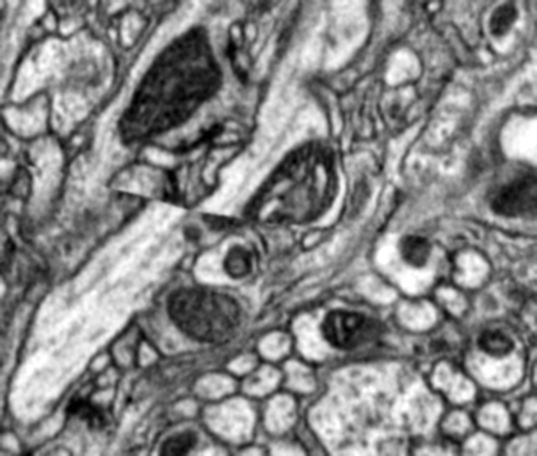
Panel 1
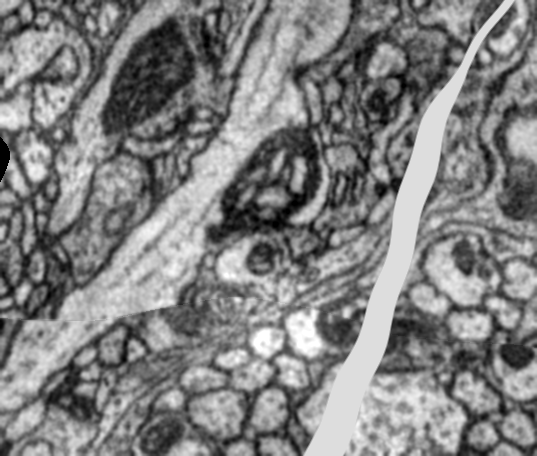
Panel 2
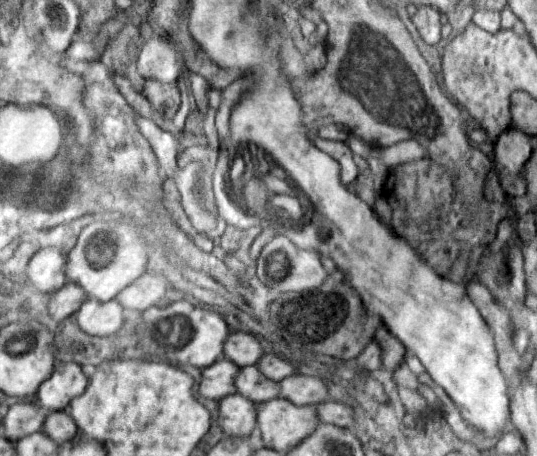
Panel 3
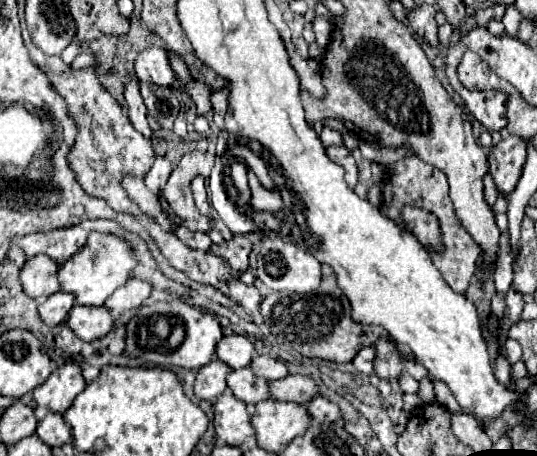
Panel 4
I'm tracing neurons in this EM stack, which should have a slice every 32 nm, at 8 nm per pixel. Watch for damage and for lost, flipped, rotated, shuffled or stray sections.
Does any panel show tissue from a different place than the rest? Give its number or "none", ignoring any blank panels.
none

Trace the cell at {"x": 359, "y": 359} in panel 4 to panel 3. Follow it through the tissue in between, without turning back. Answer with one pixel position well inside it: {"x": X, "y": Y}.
{"x": 372, "y": 357}

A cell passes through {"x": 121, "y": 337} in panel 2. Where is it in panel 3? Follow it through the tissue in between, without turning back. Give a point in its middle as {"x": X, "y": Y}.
{"x": 393, "y": 353}

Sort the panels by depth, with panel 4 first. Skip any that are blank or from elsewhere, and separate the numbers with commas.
4, 2, 1, 3

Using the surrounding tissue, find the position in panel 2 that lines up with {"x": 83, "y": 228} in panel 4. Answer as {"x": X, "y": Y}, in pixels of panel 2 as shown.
{"x": 481, "y": 234}

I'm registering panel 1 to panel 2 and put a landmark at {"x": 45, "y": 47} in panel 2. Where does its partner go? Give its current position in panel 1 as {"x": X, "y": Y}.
{"x": 67, "y": 56}

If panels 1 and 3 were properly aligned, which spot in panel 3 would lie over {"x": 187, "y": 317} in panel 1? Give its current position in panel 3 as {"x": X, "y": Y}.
{"x": 327, "y": 320}

